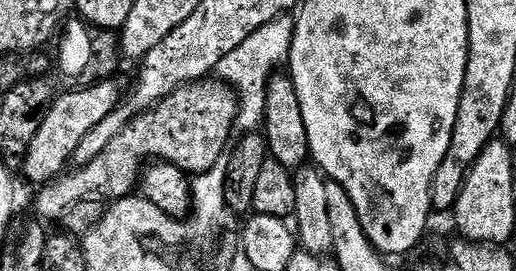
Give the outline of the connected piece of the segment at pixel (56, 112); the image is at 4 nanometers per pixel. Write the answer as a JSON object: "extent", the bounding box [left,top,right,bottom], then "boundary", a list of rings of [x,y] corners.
{"extent":[21,79,125,187],"boundary":[[[119,79],[96,81],[83,88],[87,89],[75,89],[72,93],[60,92],[54,98],[37,135],[29,144],[21,173],[22,176],[27,176],[35,187],[48,185],[59,177],[72,164],[81,139],[85,139],[85,135],[89,135],[89,131],[93,131],[93,127],[97,127],[97,123],[101,123],[101,119],[105,119],[105,115],[113,112],[125,99],[125,85],[123,89]]]}

